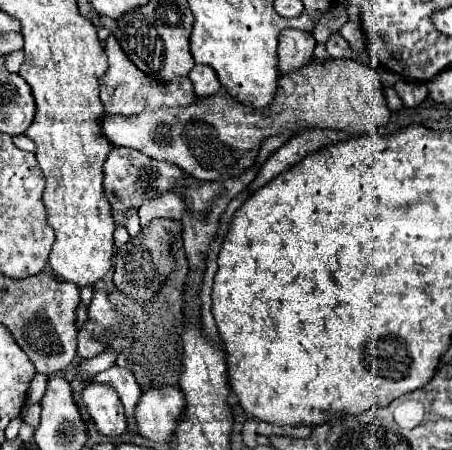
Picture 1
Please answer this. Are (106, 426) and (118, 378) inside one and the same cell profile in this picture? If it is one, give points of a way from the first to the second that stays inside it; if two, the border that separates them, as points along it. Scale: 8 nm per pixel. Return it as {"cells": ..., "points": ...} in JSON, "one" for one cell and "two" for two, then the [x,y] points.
{"cells":"two","points":[[89,381],[110,385],[110,387],[113,387],[113,390],[116,390],[124,406],[127,430]]}

